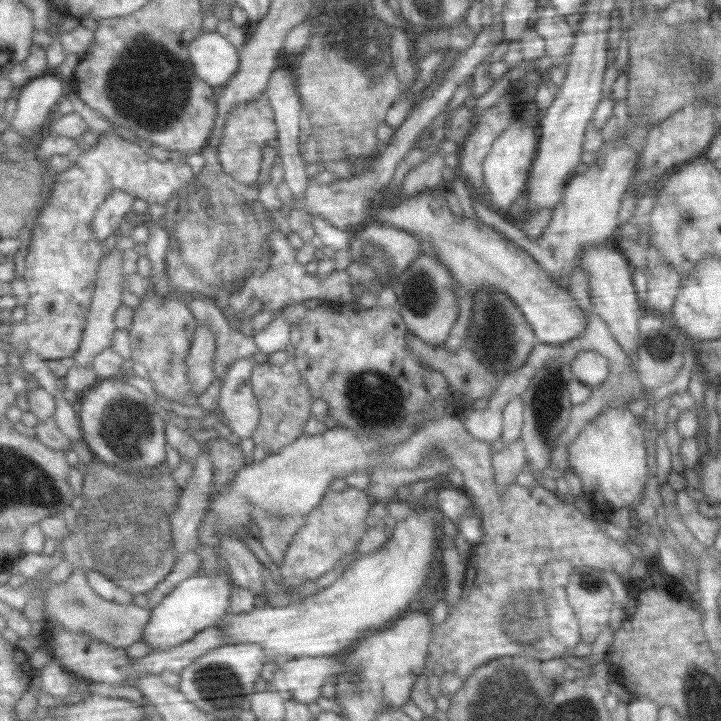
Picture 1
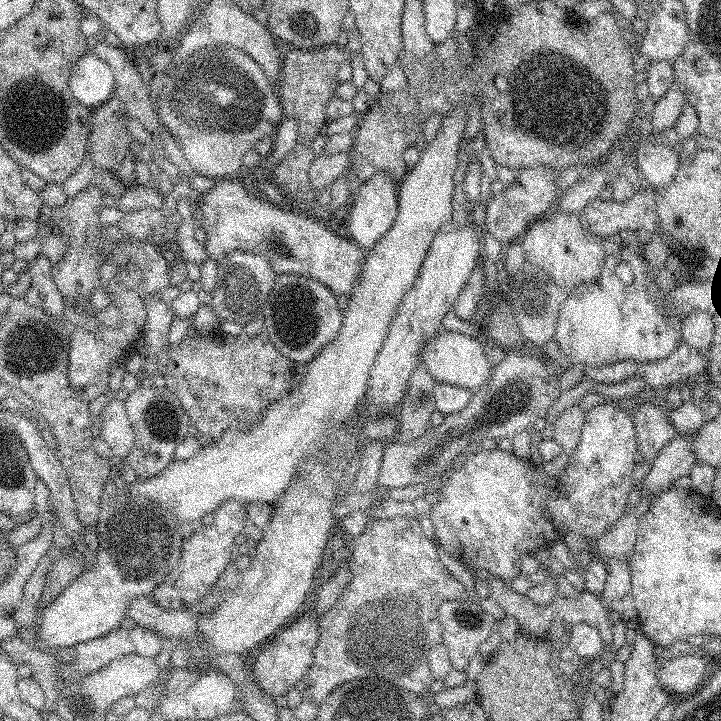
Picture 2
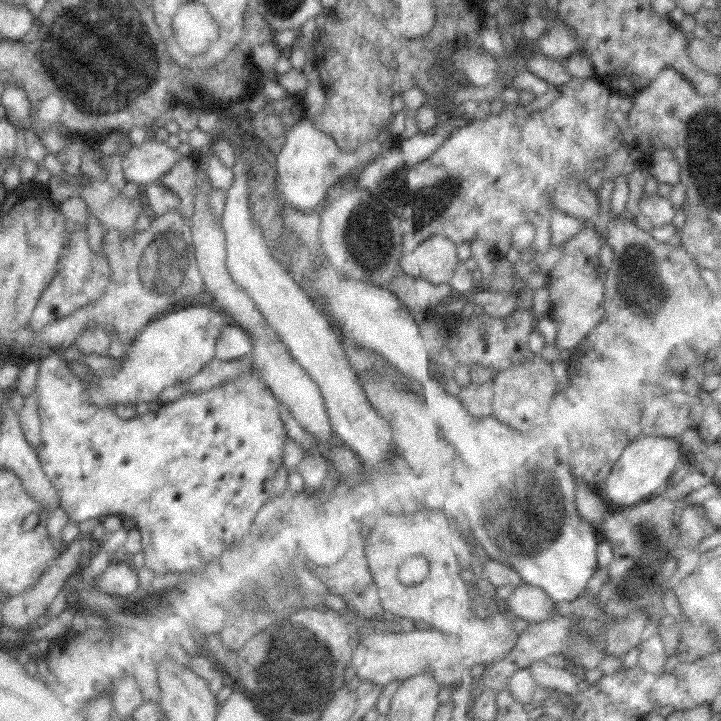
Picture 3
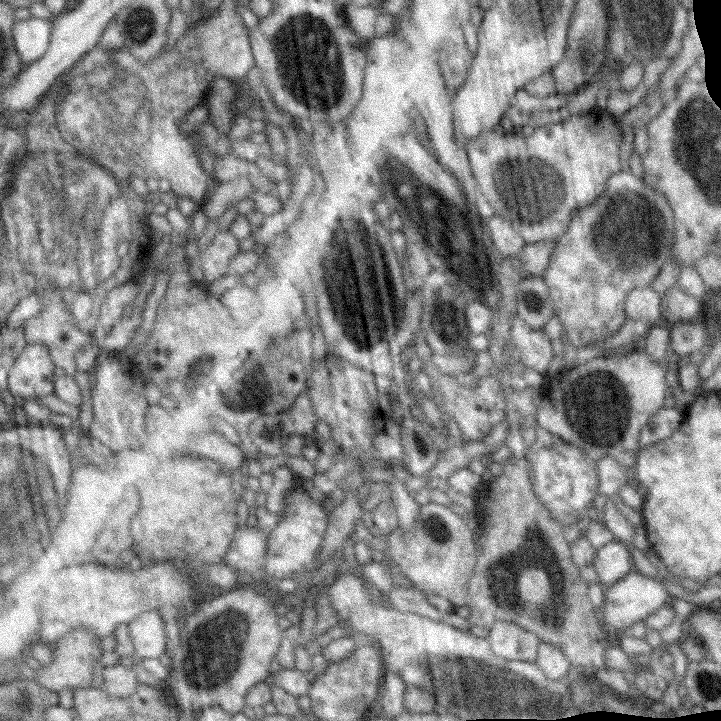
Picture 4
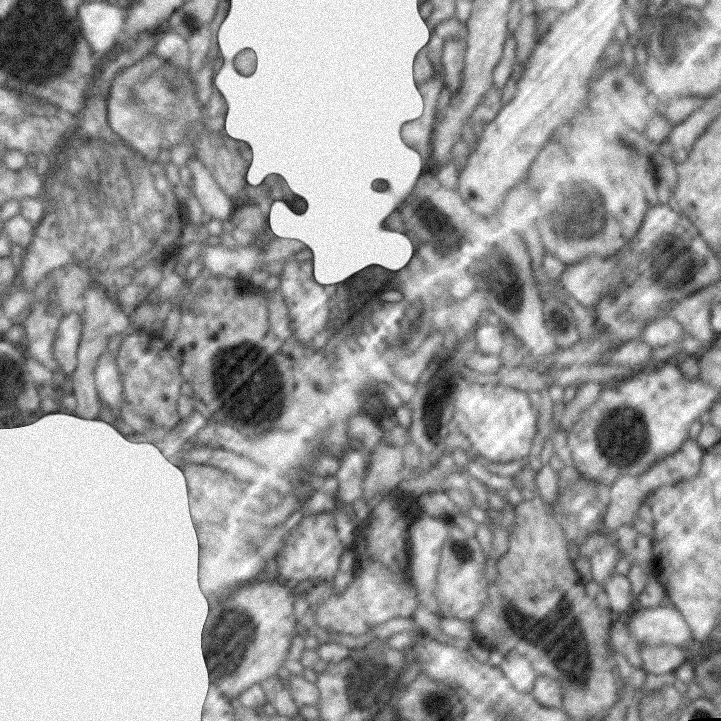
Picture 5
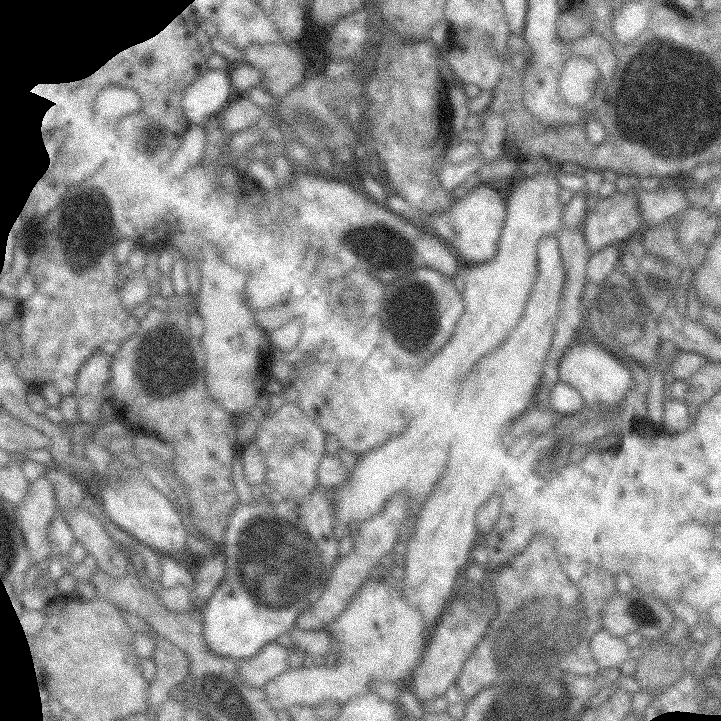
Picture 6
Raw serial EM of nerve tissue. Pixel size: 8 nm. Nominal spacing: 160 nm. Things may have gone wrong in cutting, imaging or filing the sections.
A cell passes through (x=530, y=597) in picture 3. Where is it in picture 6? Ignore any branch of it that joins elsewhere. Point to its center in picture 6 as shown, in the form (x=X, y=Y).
(x=272, y=662)

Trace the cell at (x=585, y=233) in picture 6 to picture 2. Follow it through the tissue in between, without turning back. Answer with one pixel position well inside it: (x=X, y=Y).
(x=527, y=197)

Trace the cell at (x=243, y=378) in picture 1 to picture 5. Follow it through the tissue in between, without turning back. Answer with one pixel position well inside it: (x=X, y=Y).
(x=110, y=384)

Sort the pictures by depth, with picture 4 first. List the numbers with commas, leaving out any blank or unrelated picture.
4, 5, 1, 2, 6, 3

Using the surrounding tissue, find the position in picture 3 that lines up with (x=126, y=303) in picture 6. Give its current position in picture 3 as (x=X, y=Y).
(x=676, y=232)

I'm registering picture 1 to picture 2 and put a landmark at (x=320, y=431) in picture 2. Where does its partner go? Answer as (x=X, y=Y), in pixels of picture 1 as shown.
(x=451, y=403)

